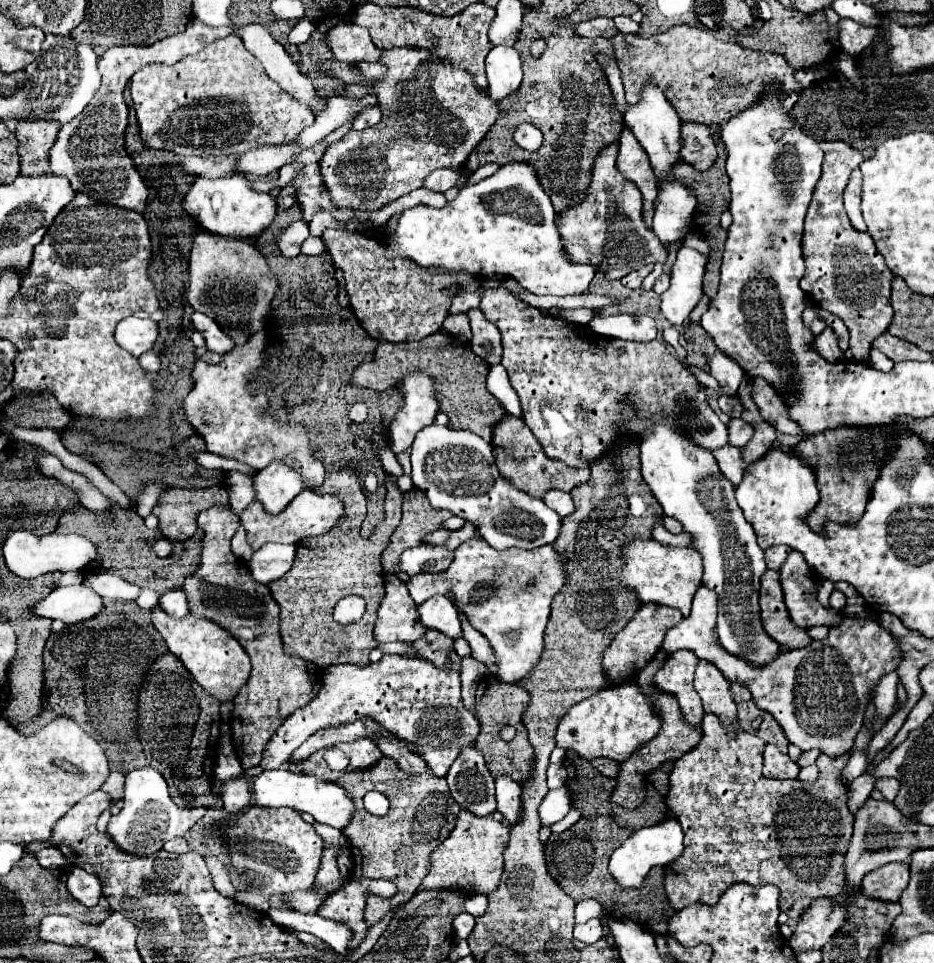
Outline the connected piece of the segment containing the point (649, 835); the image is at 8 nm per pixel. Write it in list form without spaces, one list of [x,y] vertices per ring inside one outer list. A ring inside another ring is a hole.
[[[665,819],[663,823],[641,827],[633,831],[625,841],[619,843],[619,847],[613,851],[609,861],[611,875],[625,887],[639,887],[643,877],[649,873],[655,865],[669,865],[679,853],[683,851],[683,831],[677,819]]]

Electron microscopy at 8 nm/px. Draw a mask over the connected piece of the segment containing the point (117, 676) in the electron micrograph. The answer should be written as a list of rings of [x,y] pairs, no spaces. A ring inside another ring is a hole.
[[[105,601],[103,611],[97,613],[95,617],[75,623],[75,625],[67,625],[65,631],[61,633],[51,633],[45,645],[45,653],[43,653],[45,669],[43,669],[43,689],[41,689],[43,695],[41,695],[41,707],[39,707],[41,711],[33,721],[19,723],[17,729],[23,729],[23,727],[39,729],[51,717],[67,715],[103,745],[111,771],[129,773],[131,769],[139,765],[147,765],[139,739],[133,737],[135,721],[137,721],[139,685],[143,683],[143,677],[147,671],[135,671],[135,669],[149,669],[151,661],[155,661],[159,653],[167,651],[167,645],[163,637],[159,635],[159,631],[155,629],[155,625],[151,623],[151,611],[139,609],[131,601],[121,601],[121,611],[117,609],[117,605],[119,605],[117,601]]]

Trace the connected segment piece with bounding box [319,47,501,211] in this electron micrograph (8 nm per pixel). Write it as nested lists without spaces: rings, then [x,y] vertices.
[[[391,47],[381,49],[381,65],[387,67],[381,79],[365,79],[357,67],[357,63],[345,63],[337,59],[325,59],[319,63],[319,71],[327,77],[341,79],[347,85],[357,85],[365,91],[373,91],[379,97],[379,107],[385,113],[379,125],[355,131],[351,129],[343,139],[331,143],[321,157],[321,177],[323,185],[331,197],[331,203],[337,209],[363,209],[373,211],[381,205],[399,199],[413,189],[419,189],[425,177],[441,167],[459,169],[467,159],[467,153],[475,149],[481,137],[489,131],[489,127],[501,117],[501,109],[497,101],[493,101],[487,91],[479,89],[473,81],[473,75],[451,65],[451,61],[439,59],[431,49],[413,49],[413,47]]]

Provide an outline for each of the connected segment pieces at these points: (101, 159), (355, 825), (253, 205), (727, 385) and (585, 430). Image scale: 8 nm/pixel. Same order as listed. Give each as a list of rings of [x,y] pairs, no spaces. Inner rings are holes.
[[[197,19],[189,21],[183,33],[167,37],[147,47],[137,45],[115,45],[109,47],[97,63],[101,77],[101,87],[97,89],[91,103],[69,123],[61,125],[55,145],[49,151],[51,173],[65,175],[77,193],[85,193],[99,203],[119,205],[125,209],[143,211],[147,201],[147,187],[139,177],[135,165],[125,153],[125,127],[127,127],[127,103],[123,99],[123,89],[127,81],[149,63],[173,65],[175,61],[187,57],[189,53],[201,51],[205,45],[231,35],[229,27],[209,27]]]
[[[381,757],[375,765],[355,773],[343,773],[337,781],[339,787],[347,789],[349,797],[355,803],[353,817],[349,825],[343,829],[343,835],[349,839],[349,849],[355,859],[353,879],[389,879],[397,885],[395,897],[377,897],[369,895],[363,917],[367,925],[375,925],[387,909],[407,903],[415,891],[419,881],[427,875],[427,857],[429,853],[451,833],[455,827],[455,817],[461,811],[455,799],[449,793],[447,779],[435,777],[433,773],[417,773],[409,775],[403,771],[391,757]],[[367,791],[383,793],[389,803],[389,815],[373,817],[363,809],[363,797]]]
[[[233,173],[217,179],[197,177],[197,181],[193,183],[191,191],[185,197],[183,209],[191,217],[195,217],[195,221],[207,231],[229,237],[255,237],[265,227],[271,225],[277,205],[269,193],[255,191],[251,187],[251,181],[243,173]]]
[[[719,351],[709,359],[709,365],[711,365],[711,375],[717,379],[721,391],[729,397],[735,397],[737,387],[743,379],[743,369],[733,359],[729,359]]]
[[[485,287],[479,309],[501,331],[501,365],[507,369],[511,387],[521,399],[521,419],[549,457],[575,467],[581,463],[589,465],[603,455],[611,439],[619,437],[619,431],[613,429],[617,417],[631,417],[627,429],[639,435],[645,413],[657,409],[665,409],[679,425],[687,425],[687,433],[695,437],[697,445],[719,449],[729,443],[727,425],[707,405],[707,395],[693,373],[667,351],[665,343],[601,337],[587,325],[551,317],[523,303],[503,287]],[[531,391],[541,395],[533,395],[535,399],[531,401]],[[623,393],[633,395],[637,407],[633,413],[627,413],[627,405],[619,405]]]

